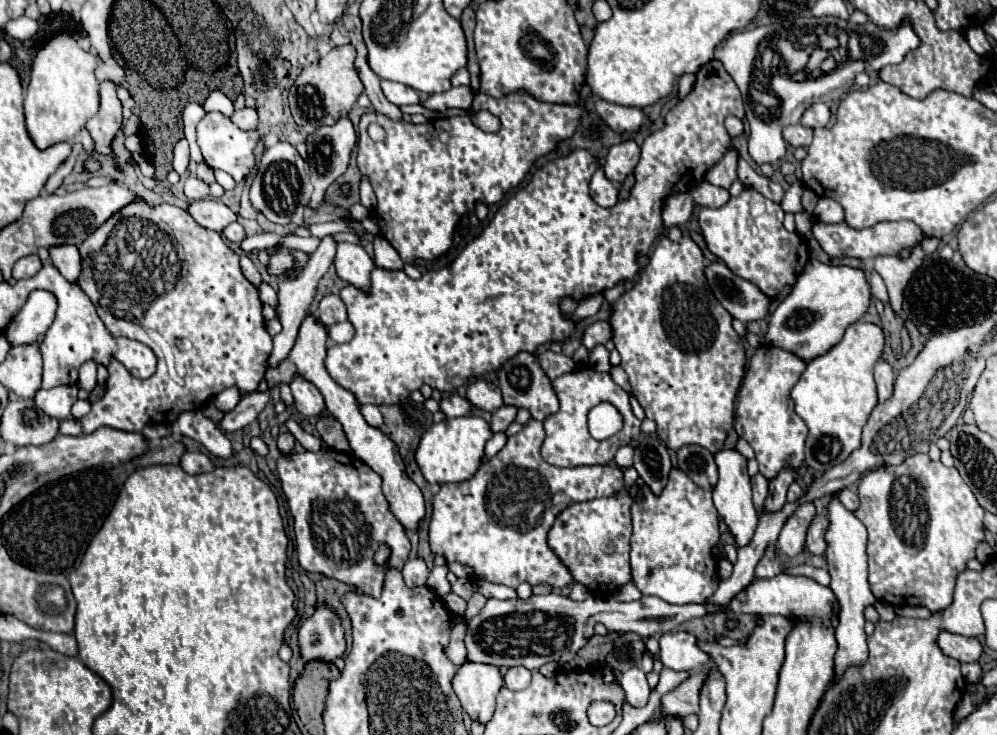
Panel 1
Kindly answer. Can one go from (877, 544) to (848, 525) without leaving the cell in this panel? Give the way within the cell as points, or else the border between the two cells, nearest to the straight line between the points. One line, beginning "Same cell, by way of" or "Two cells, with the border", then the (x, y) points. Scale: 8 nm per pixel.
Two cells, with the border (854, 511), (855, 516), (865, 525), (868, 532), (866, 545), (868, 583), (876, 601)

